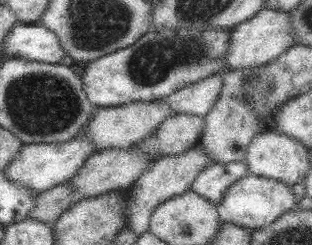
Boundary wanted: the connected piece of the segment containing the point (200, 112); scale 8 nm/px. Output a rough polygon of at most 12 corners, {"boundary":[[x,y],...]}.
{"boundary":[[222,72],[166,96],[172,112],[203,117],[223,84]]}

